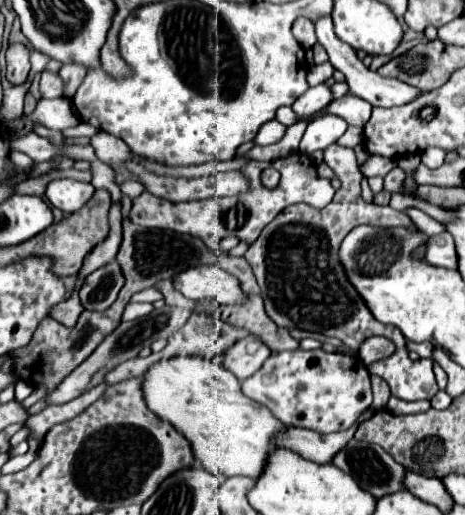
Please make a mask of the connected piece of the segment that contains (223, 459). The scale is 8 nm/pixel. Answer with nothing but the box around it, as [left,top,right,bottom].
[141,355,285,479]

